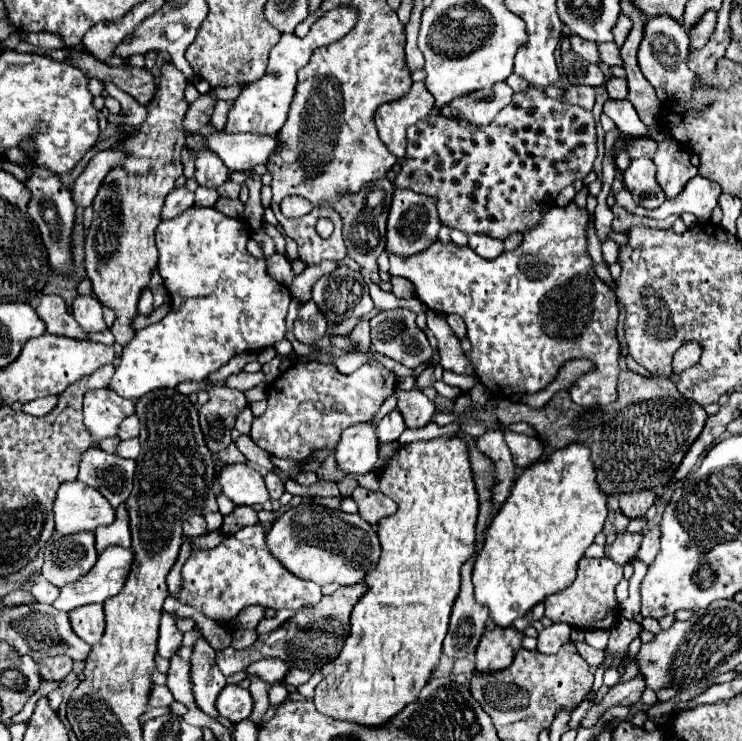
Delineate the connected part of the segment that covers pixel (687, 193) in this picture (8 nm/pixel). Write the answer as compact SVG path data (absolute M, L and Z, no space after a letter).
M698 174L684 186L684 192L680 192L676 200L666 200L656 210L647 210L639 205L632 213L651 218L668 218L672 214L680 216L684 212L690 212L698 218L700 224L708 224L710 214L718 204L718 196L720 196L720 186Z

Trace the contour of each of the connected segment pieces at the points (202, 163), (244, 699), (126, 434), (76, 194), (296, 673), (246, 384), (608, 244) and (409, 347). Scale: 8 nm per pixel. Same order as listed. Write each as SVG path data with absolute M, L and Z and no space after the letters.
M188 134L186 136L186 146L194 148L196 156L196 180L200 186L216 188L228 180L228 168L224 162L208 150L206 146L206 136L202 134Z
M228 684L224 690L218 694L216 700L216 710L220 716L228 718L230 722L242 722L252 714L252 696L248 690Z
M132 414L132 416L128 416L128 418L124 420L124 424L120 426L118 436L120 436L122 440L128 440L128 438L134 438L134 436L138 436L138 434L140 434L140 420L138 420L136 414Z
M100 150L92 156L92 160L86 164L84 172L76 178L74 188L72 188L72 200L76 206L80 206L80 208L92 206L92 200L94 200L104 176L108 174L108 168L112 168L112 164L116 160L120 160L120 152L116 152L116 150Z
M291 668L288 671L288 676L284 680L284 684L292 684L292 686L300 686L304 682L308 682L312 676L309 670L300 670L299 668Z
M260 370L260 372L256 372L256 374L248 374L248 372L234 374L234 376L230 376L230 378L224 382L224 386L236 388L236 390L240 390L240 392L246 392L246 390L250 390L250 388L256 388L256 386L264 384L264 382L266 382L266 374Z
M606 240L606 242L602 244L602 254L604 254L604 260L606 260L608 264L614 264L614 262L616 262L618 252L620 252L620 246L618 246L614 240Z
M404 308L386 310L370 318L372 348L406 368L418 368L432 358L432 346L416 326L416 314Z

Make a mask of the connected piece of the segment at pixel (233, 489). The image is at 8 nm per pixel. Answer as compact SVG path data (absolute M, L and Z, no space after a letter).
M226 464L218 470L216 480L222 486L222 494L234 504L260 508L268 500L268 490L262 474L248 464Z

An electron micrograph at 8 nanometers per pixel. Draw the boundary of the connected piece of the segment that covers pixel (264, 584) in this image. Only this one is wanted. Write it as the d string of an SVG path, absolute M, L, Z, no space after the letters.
M260 524L244 526L236 534L226 534L214 550L192 550L192 556L182 568L182 590L176 596L180 604L192 606L206 618L228 626L240 610L250 604L268 606L274 610L300 610L316 604L322 598L320 586L292 576L266 548L264 528Z

